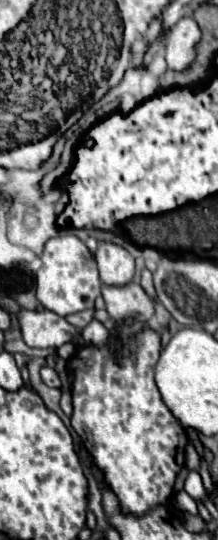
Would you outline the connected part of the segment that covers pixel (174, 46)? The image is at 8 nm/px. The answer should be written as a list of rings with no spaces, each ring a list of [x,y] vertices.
[[[182,18],[166,38],[166,62],[170,70],[188,70],[194,62],[196,46],[202,40],[202,32],[194,18]]]

